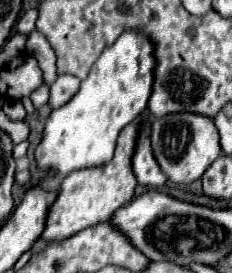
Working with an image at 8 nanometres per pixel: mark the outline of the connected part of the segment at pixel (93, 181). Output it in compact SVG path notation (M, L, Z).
M143 115L137 117L137 121L129 123L117 139L117 149L115 149L115 157L113 161L109 161L109 165L99 165L97 169L81 169L81 173L71 173L69 177L65 177L59 185L59 195L55 205L51 207L51 213L47 217L47 225L43 231L43 239L47 241L63 241L75 233L79 233L85 227L93 227L97 223L105 223L109 221L109 217L123 205L127 205L133 199L135 187L137 187L137 179L133 175L131 169L131 157L139 139L139 131L141 131L141 123L143 123Z

